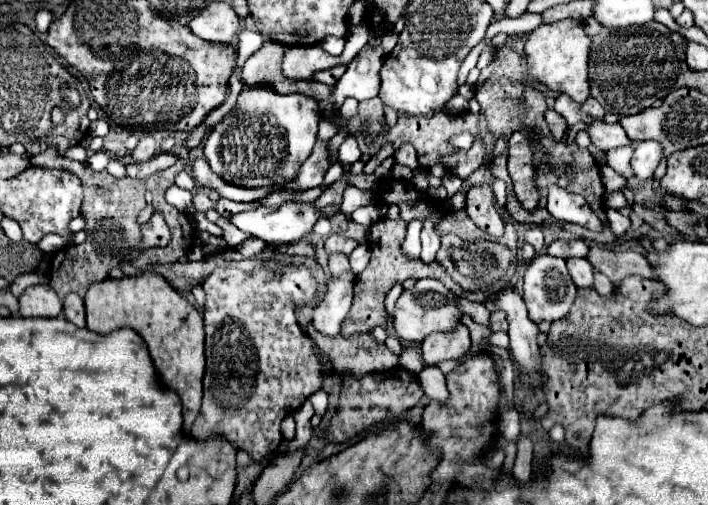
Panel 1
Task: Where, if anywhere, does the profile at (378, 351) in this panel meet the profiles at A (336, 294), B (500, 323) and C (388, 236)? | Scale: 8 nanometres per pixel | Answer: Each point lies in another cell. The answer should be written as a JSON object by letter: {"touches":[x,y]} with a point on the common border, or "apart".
{"A":{"touches":[322,333]},"B":"apart","C":{"touches":[354,334]}}

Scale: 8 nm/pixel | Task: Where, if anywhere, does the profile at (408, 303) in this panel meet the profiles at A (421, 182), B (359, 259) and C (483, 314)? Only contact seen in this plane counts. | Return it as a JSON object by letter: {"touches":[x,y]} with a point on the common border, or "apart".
{"A":"apart","B":"apart","C":{"touches":[458,307]}}

